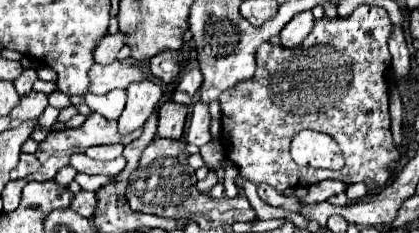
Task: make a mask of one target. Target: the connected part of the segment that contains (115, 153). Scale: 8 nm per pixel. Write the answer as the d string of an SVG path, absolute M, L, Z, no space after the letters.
M99 145L99 147L89 147L89 149L85 151L87 157L99 159L99 161L117 159L117 157L121 157L121 153L123 153L123 145L113 145L113 149L107 149L105 145Z

